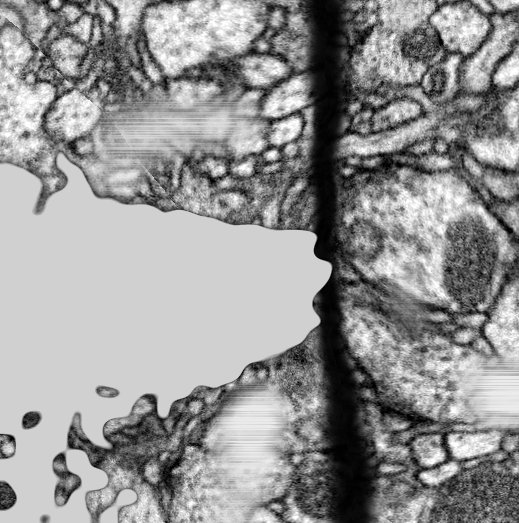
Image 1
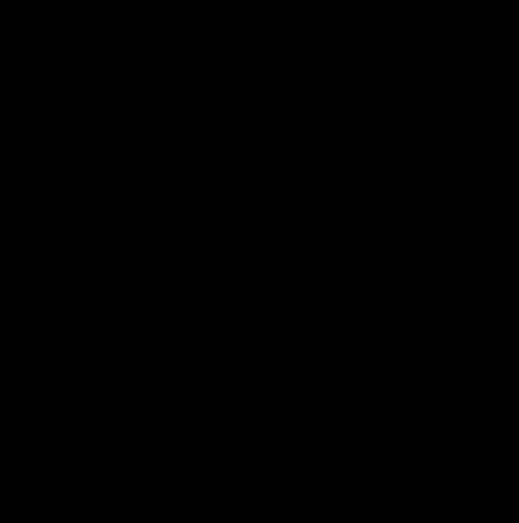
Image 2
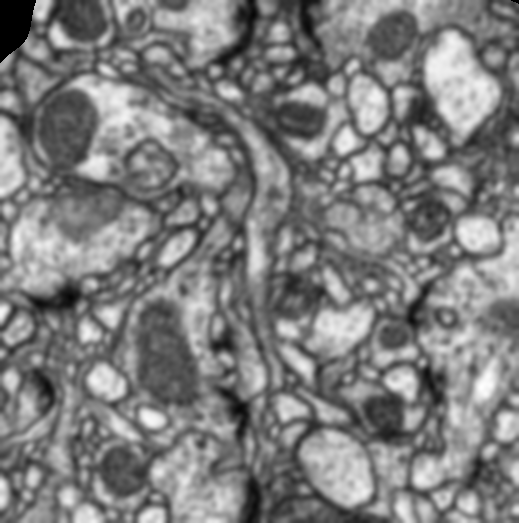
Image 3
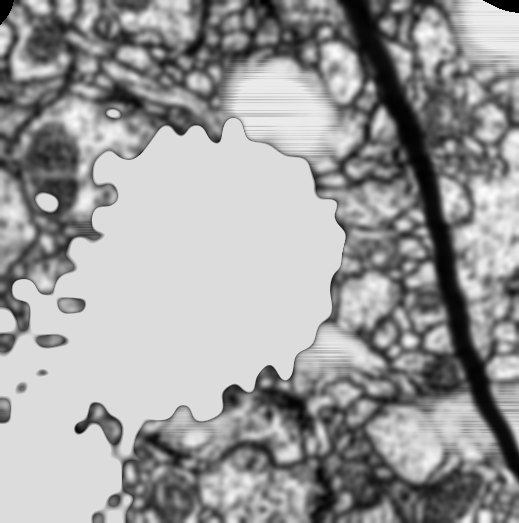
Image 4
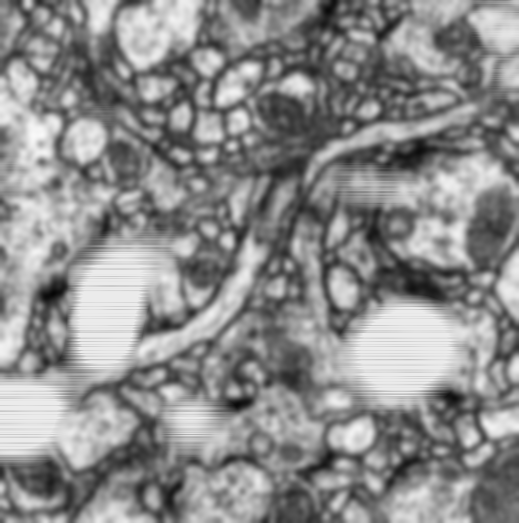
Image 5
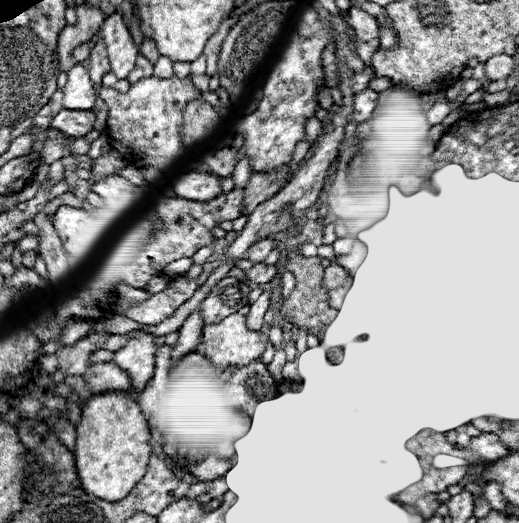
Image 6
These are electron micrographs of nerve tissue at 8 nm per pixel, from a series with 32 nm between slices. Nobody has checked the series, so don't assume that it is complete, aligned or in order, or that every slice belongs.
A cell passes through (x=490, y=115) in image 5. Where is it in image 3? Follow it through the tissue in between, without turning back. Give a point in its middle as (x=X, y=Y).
(x=125, y=54)

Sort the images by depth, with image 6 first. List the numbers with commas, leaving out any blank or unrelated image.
6, 3, 4, 1, 5

